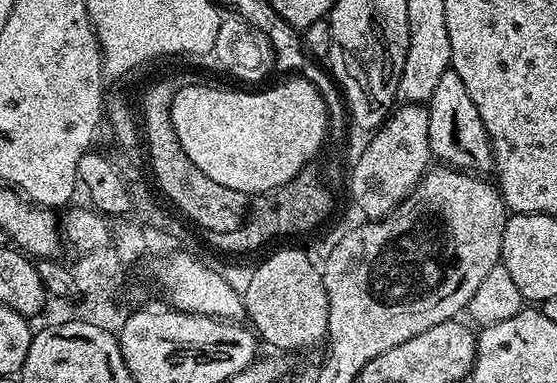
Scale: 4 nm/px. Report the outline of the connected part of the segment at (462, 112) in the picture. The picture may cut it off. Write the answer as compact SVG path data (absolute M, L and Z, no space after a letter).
M453 69L446 71L444 77L436 84L436 89L428 101L428 137L430 149L435 156L447 159L447 164L460 169L474 169L491 162L490 139L486 136L484 125L480 121L480 113L476 113L476 105L472 105L472 97L468 97L468 89L464 89L464 81L460 81Z

